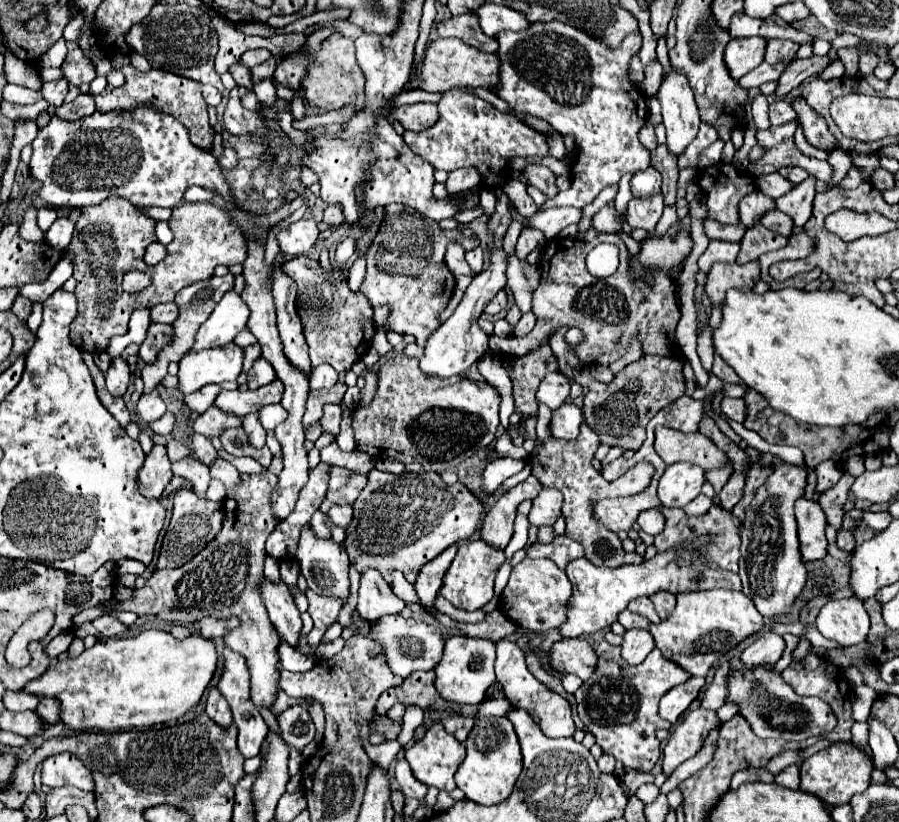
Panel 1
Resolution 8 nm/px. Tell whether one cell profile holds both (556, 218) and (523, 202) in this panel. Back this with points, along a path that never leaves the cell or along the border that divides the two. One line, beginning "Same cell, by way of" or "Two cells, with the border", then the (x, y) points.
Two cells, with the border (513, 205), (518, 210), (518, 213), (521, 216), (524, 216), (525, 218), (533, 217), (537, 212)

